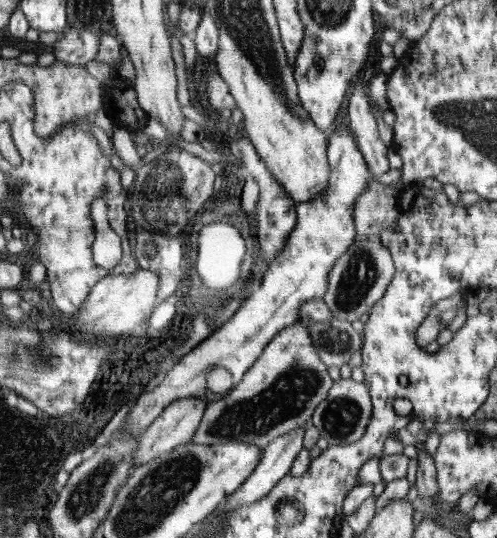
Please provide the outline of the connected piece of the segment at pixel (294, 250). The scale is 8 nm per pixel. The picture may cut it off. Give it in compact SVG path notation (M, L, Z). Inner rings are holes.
M343 124L339 129L329 134L327 151L329 163L331 163L331 180L328 182L328 189L319 198L313 198L311 202L296 204L297 226L292 230L283 253L275 261L268 264L269 268L265 270L259 290L253 292L246 301L242 302L233 317L219 331L212 333L210 338L206 339L199 347L185 353L153 390L143 393L136 400L133 410L129 412L122 426L126 434L138 438L176 400L180 401L182 398L193 397L203 398L207 404L219 401L222 396L210 394L207 390L207 384L205 384L207 380L204 376L207 376L209 368L213 368L213 366L227 368L233 374L235 384L241 382L245 373L252 368L262 356L265 348L272 343L275 335L297 320L301 306L312 298L324 298L324 294L328 292L328 278L331 276L332 268L357 238L355 209L361 194L365 194L368 180L371 178L371 169L364 158L363 151L360 150L359 143L356 141L357 136L353 135L353 128L349 125Z

